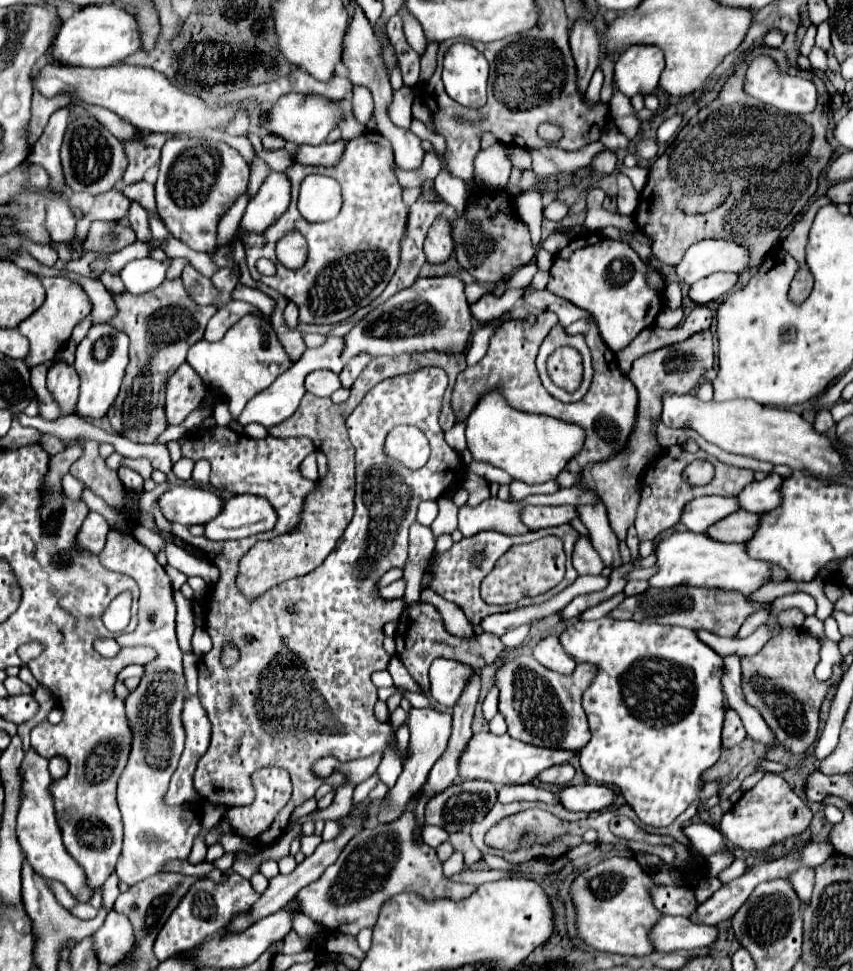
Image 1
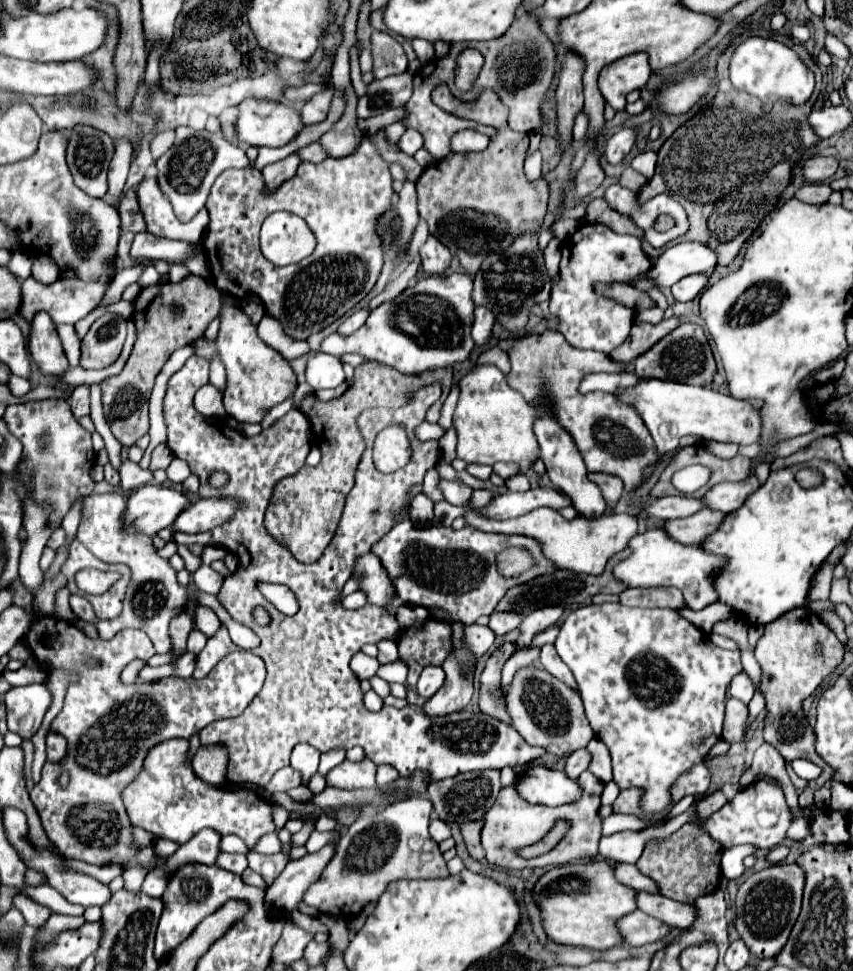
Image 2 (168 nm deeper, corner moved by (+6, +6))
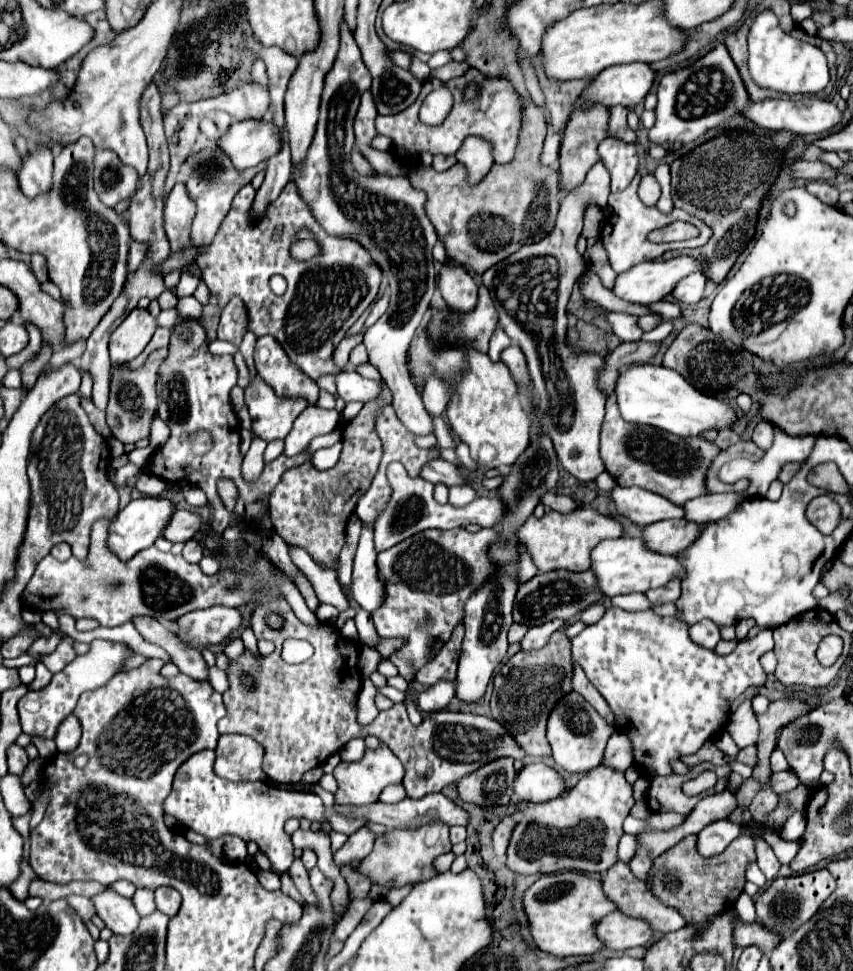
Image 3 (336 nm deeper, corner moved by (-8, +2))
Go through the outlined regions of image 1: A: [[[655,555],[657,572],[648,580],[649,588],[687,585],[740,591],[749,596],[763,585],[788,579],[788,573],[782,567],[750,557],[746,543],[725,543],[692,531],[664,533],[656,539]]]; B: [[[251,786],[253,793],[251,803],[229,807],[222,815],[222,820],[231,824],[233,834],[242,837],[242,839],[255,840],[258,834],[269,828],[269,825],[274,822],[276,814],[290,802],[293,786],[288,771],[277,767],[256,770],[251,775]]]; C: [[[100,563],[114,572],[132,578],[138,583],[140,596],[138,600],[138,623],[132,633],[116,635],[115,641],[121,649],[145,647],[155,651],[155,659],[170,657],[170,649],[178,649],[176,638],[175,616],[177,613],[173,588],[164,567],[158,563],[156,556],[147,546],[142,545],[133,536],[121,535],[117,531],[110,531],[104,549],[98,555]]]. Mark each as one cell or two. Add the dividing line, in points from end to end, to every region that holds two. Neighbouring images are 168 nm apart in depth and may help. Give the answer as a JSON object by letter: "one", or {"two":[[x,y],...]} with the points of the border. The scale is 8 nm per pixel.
{"A":"one","B":"one","C":"one"}

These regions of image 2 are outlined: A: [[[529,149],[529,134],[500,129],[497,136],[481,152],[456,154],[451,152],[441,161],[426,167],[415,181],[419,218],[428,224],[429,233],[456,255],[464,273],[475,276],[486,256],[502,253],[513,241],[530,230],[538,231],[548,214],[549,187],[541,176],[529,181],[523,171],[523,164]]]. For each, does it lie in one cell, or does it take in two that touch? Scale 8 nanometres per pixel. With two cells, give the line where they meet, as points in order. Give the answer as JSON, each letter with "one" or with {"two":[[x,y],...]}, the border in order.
{"A":"one"}

